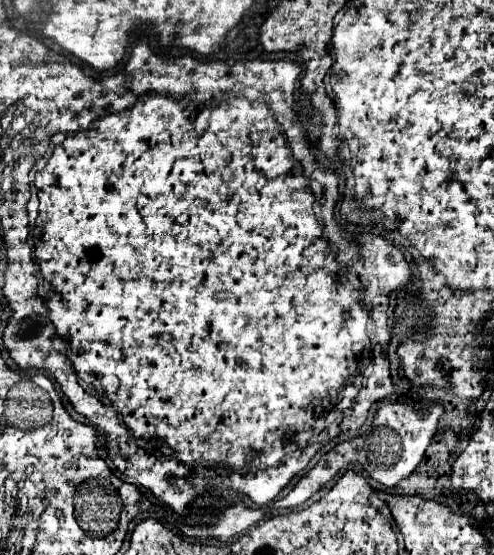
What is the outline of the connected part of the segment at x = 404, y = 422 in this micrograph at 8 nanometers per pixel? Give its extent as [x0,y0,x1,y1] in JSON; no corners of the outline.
[285,403,443,509]

